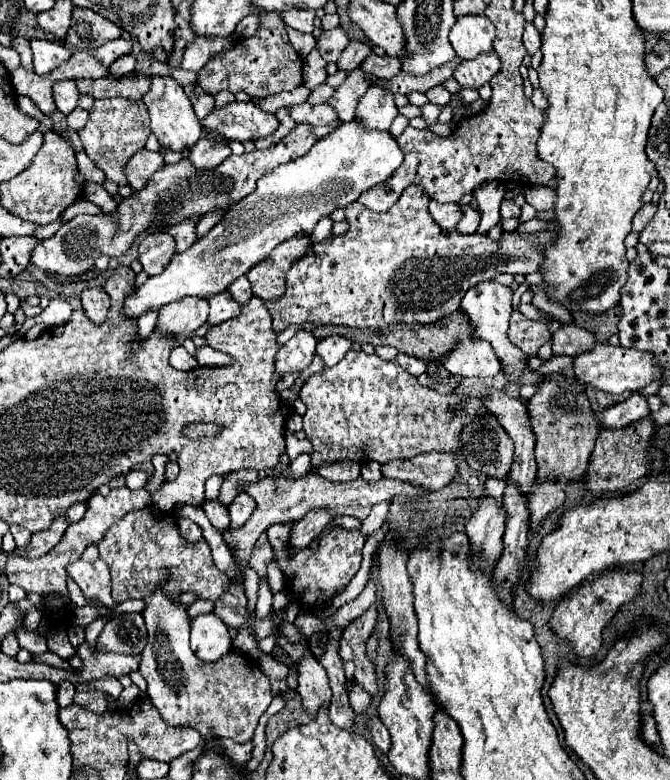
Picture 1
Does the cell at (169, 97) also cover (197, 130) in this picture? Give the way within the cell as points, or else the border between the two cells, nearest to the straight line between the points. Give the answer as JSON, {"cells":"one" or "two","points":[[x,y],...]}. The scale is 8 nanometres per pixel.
{"cells":"one","points":[[184,110]]}

